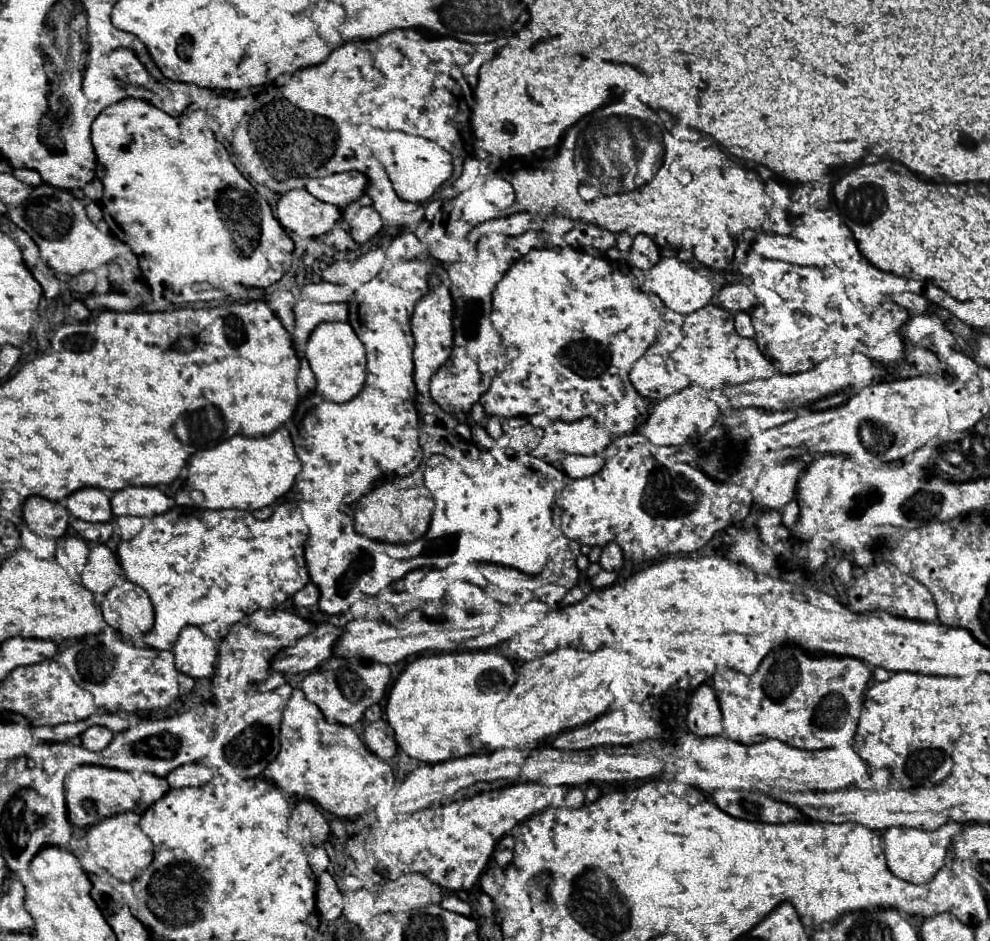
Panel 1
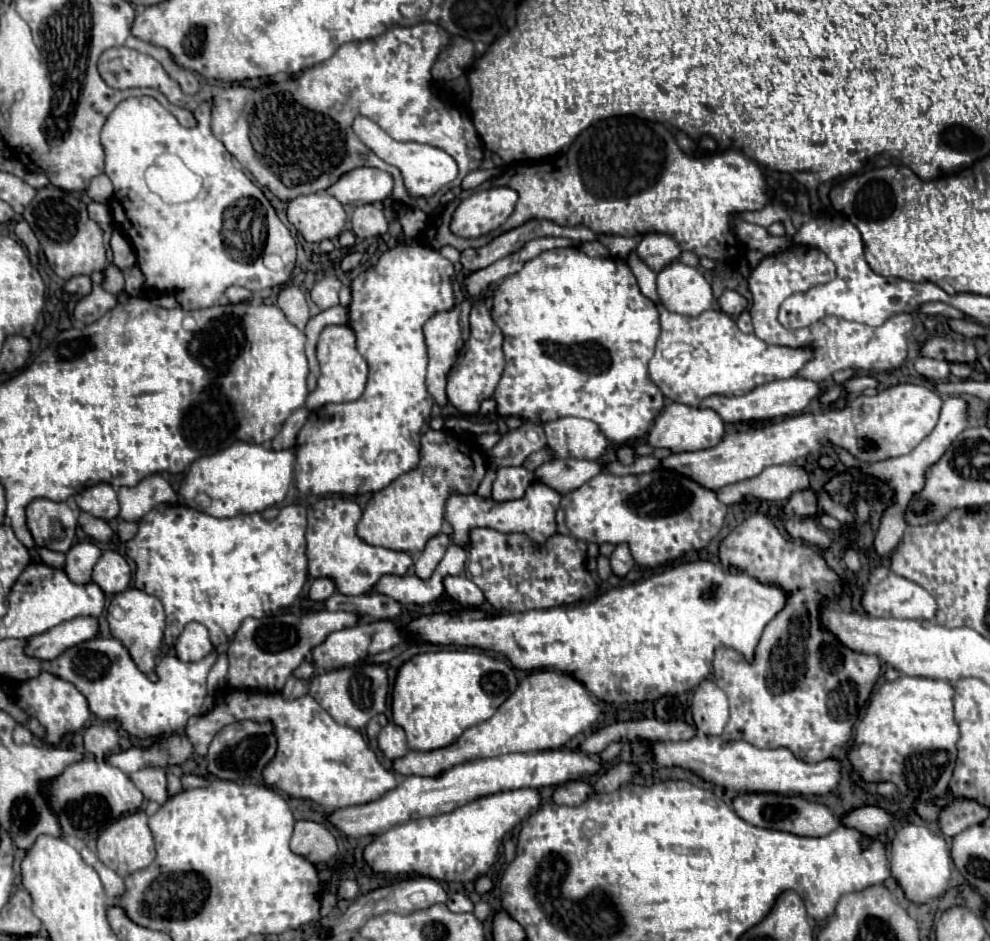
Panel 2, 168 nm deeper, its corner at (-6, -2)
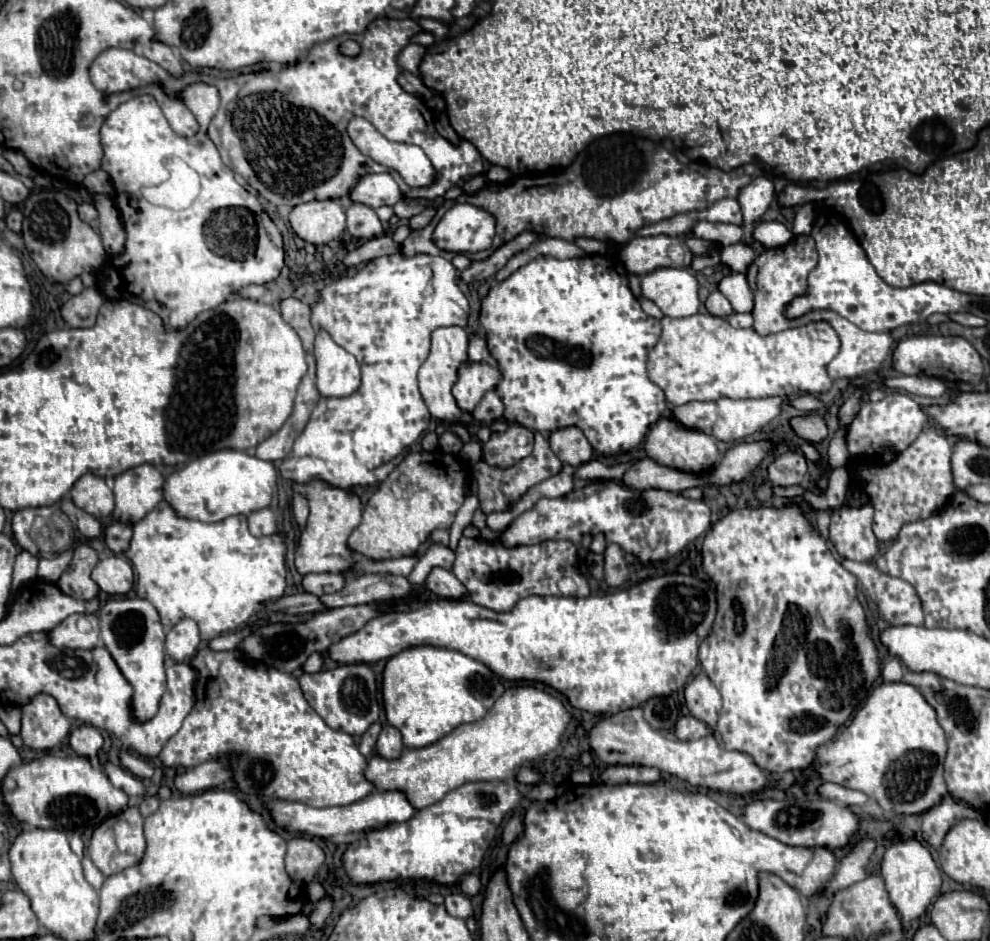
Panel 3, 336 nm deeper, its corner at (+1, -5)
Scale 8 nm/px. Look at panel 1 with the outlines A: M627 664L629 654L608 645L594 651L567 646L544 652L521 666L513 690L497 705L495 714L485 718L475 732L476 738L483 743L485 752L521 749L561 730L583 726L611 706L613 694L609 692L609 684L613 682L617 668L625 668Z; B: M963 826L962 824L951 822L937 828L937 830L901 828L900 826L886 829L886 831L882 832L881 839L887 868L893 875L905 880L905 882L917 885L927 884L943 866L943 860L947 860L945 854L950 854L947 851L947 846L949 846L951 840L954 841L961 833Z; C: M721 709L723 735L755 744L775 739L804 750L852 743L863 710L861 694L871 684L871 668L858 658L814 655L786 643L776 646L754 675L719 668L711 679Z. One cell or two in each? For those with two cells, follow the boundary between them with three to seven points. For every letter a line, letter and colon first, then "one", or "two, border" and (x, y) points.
A: one
B: one
C: one

